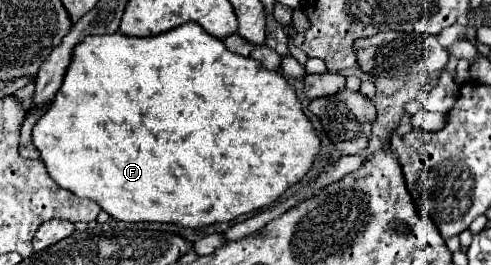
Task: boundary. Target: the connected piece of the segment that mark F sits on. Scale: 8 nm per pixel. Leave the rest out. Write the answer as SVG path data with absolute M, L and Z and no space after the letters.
M184 23L168 33L142 39L126 37L122 33L86 37L86 41L74 49L74 61L70 63L64 83L56 93L50 109L34 125L32 141L40 151L40 159L44 161L46 171L62 189L68 189L78 197L94 199L112 219L126 223L174 223L188 229L226 223L254 209L276 203L292 185L300 183L308 175L320 153L320 137L316 135L310 119L304 115L302 103L296 97L292 85L288 85L288 81L278 71L268 71L258 61L228 51L220 39L210 37L198 23Z

